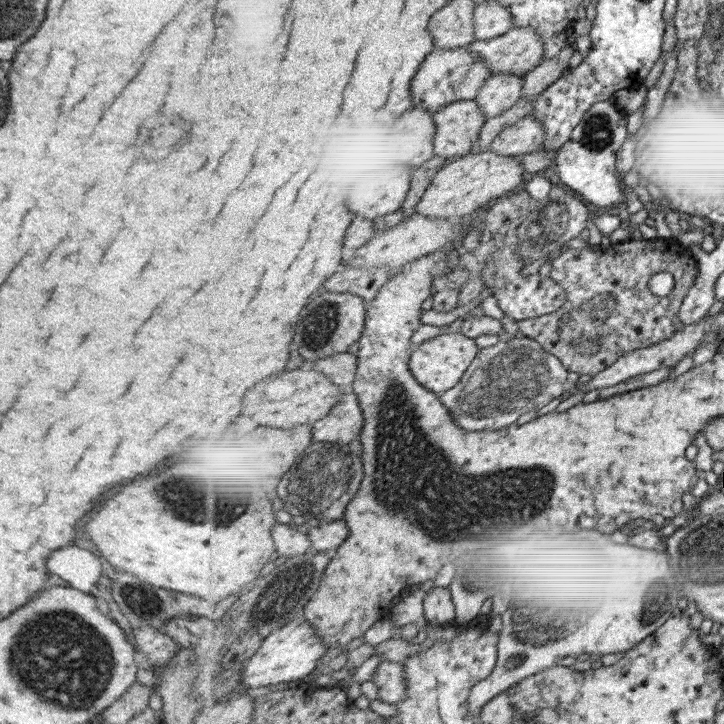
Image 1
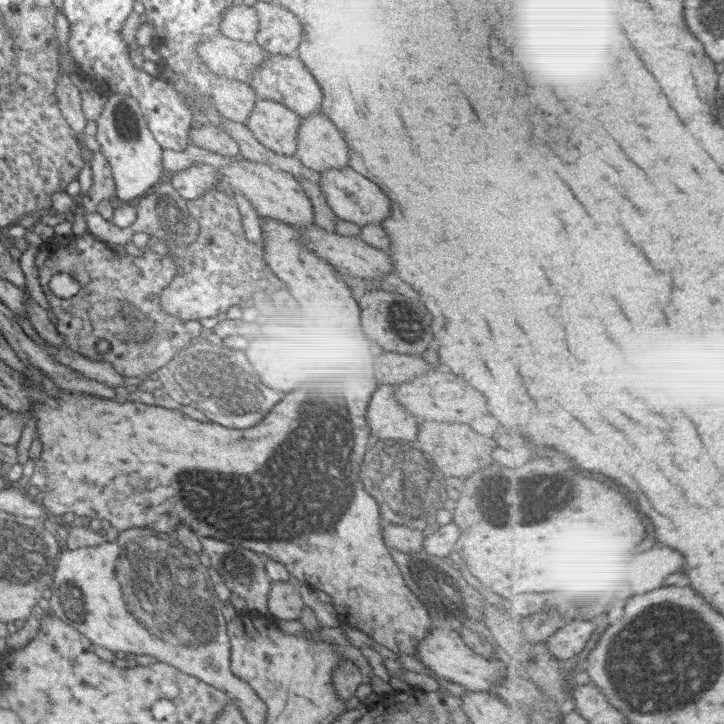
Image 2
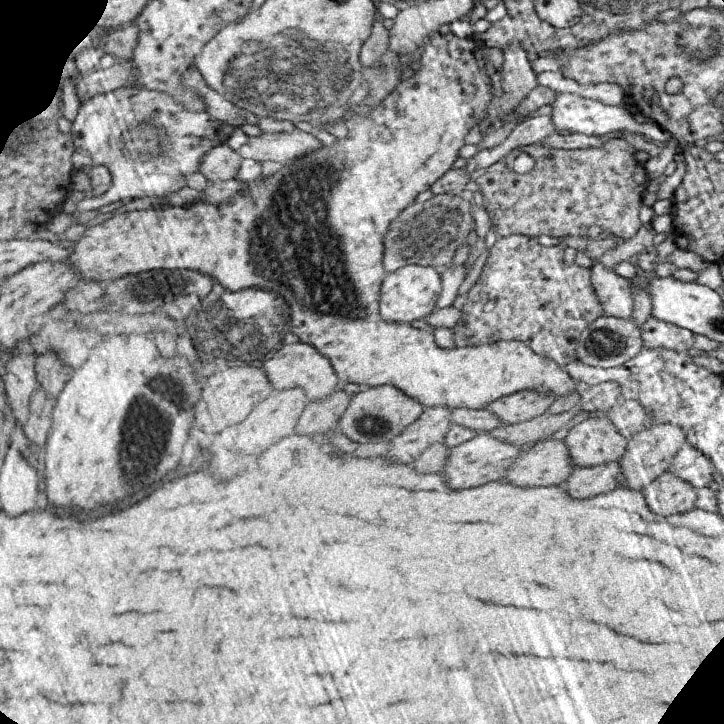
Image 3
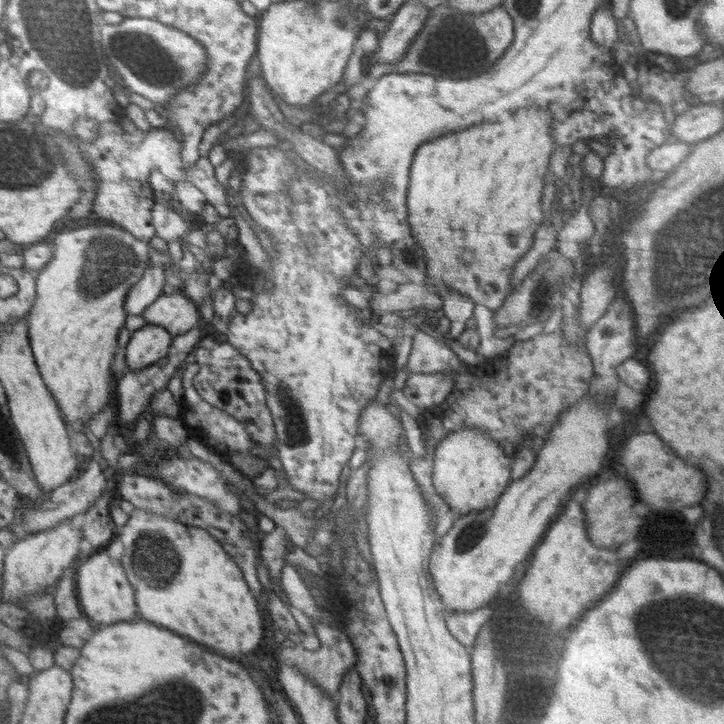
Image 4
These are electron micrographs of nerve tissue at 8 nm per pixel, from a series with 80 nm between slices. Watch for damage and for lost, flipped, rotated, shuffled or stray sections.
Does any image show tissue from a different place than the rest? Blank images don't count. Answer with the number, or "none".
4

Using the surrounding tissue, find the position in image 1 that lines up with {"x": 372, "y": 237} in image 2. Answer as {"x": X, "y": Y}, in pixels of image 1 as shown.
{"x": 351, "y": 237}

